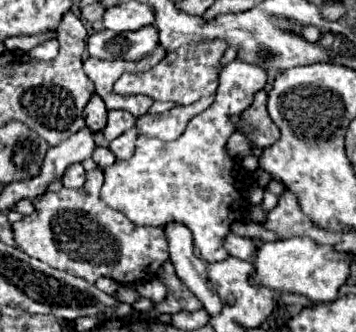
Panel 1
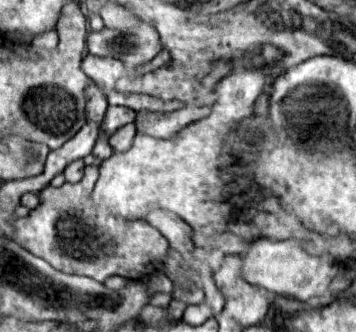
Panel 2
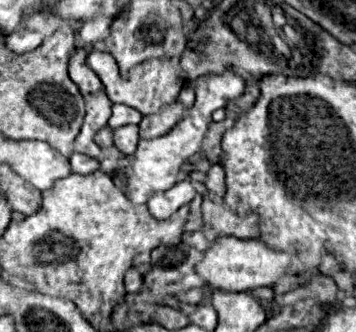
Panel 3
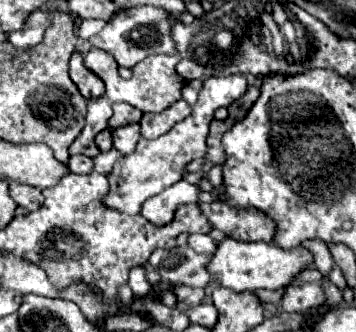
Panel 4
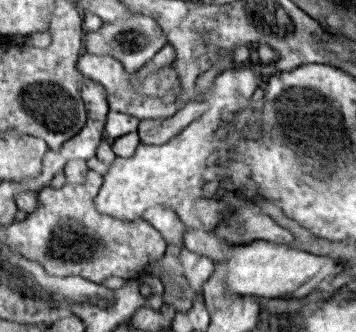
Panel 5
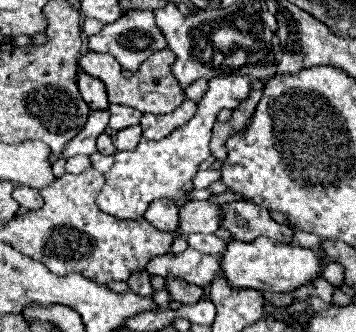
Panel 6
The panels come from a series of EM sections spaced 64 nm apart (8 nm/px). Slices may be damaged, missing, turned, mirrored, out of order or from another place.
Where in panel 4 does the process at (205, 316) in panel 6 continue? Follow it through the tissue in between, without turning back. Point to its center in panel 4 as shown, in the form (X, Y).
(204, 314)

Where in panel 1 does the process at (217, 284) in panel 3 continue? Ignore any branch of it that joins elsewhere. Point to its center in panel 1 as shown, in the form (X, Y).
(297, 265)

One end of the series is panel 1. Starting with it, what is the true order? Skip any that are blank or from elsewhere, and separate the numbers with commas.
1, 2, 5, 6, 4, 3

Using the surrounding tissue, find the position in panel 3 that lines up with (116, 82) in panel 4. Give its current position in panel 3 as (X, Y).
(116, 84)

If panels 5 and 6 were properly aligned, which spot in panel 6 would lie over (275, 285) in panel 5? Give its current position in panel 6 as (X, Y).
(279, 281)

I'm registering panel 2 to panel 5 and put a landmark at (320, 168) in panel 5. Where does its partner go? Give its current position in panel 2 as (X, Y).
(318, 164)

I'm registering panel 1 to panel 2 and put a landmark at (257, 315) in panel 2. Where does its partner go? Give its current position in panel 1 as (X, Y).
(259, 318)

